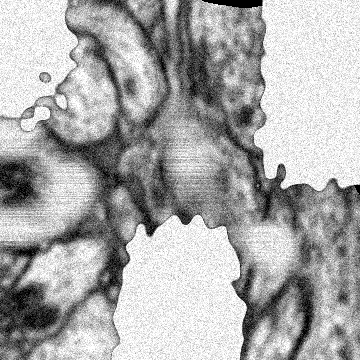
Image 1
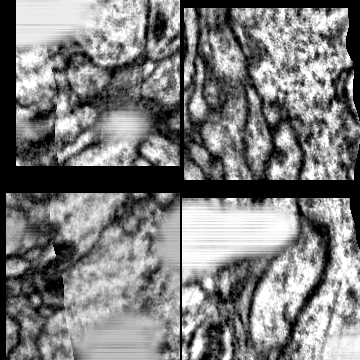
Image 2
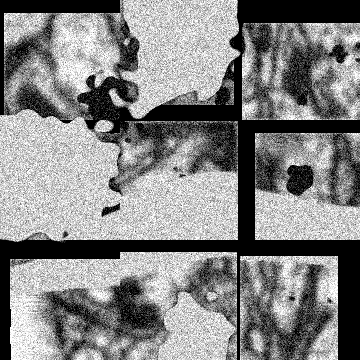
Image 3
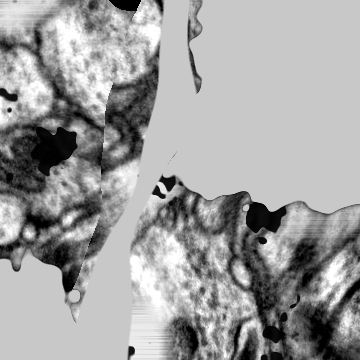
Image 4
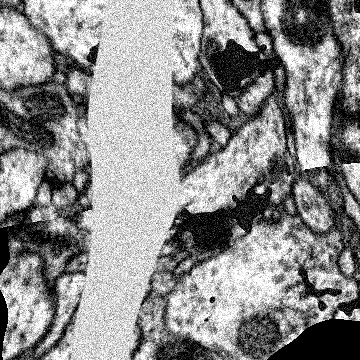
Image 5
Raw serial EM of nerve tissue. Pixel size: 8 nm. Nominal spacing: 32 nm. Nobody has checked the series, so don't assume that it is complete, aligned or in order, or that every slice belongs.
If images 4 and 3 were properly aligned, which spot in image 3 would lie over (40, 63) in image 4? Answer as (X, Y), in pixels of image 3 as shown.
(113, 26)

